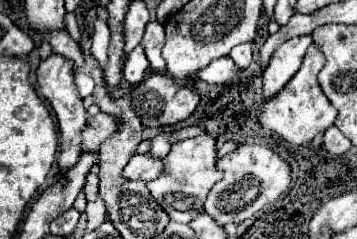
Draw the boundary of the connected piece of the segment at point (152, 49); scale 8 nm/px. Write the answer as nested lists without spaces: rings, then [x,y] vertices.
[[[154,21],[154,23],[148,23],[146,25],[146,31],[144,31],[144,39],[142,39],[142,45],[144,45],[144,51],[146,51],[146,57],[150,61],[150,65],[156,69],[156,71],[164,71],[166,69],[166,63],[160,55],[162,47],[164,47],[164,25]]]

